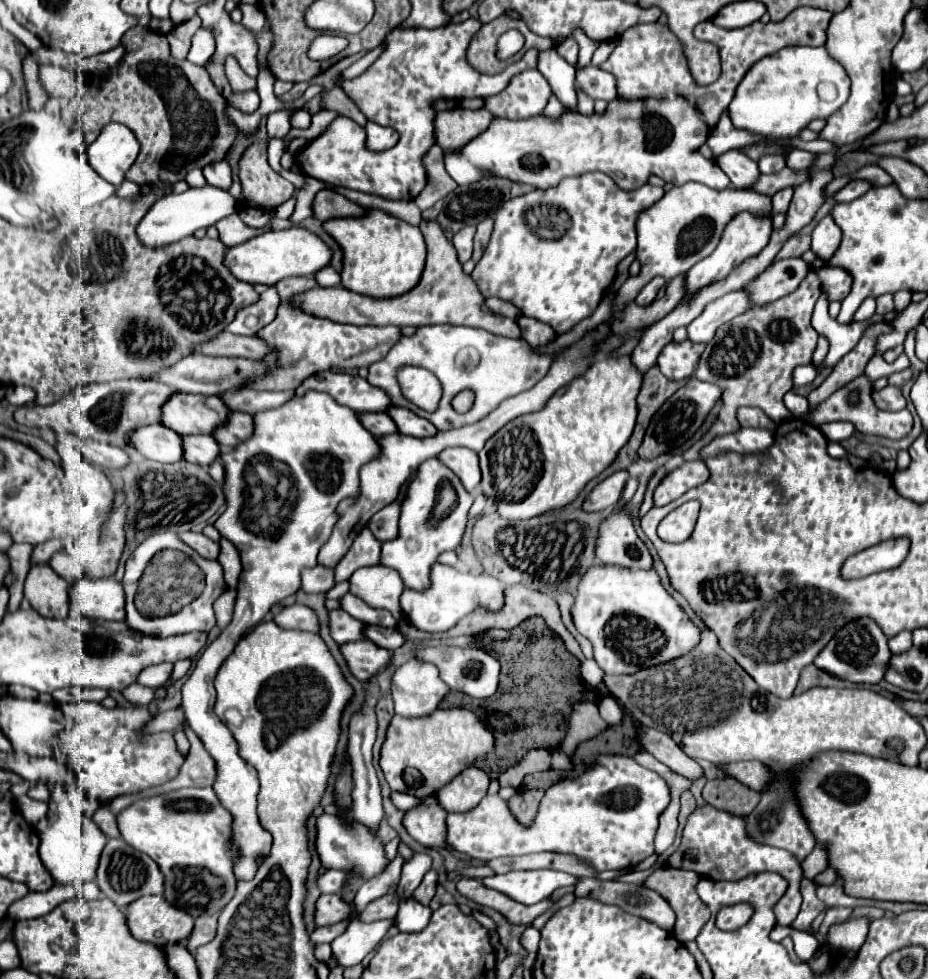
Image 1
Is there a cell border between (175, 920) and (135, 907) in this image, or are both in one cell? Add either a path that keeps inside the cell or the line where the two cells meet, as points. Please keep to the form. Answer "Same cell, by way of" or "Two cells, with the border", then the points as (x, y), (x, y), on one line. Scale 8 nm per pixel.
Same cell, by way of (155, 914)

